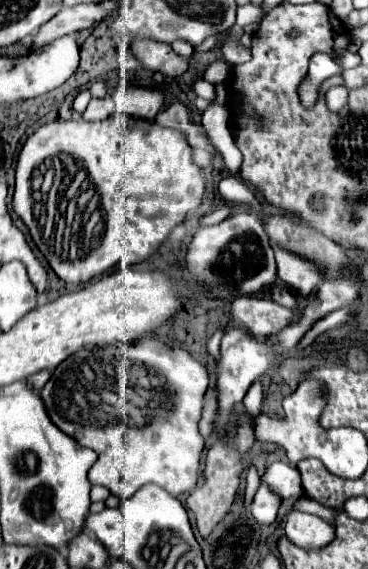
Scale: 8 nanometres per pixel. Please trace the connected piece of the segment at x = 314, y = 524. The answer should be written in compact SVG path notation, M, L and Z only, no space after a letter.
M293 510L287 516L285 534L291 542L295 542L301 548L315 548L315 546L319 548L319 546L331 542L335 528L319 516Z

